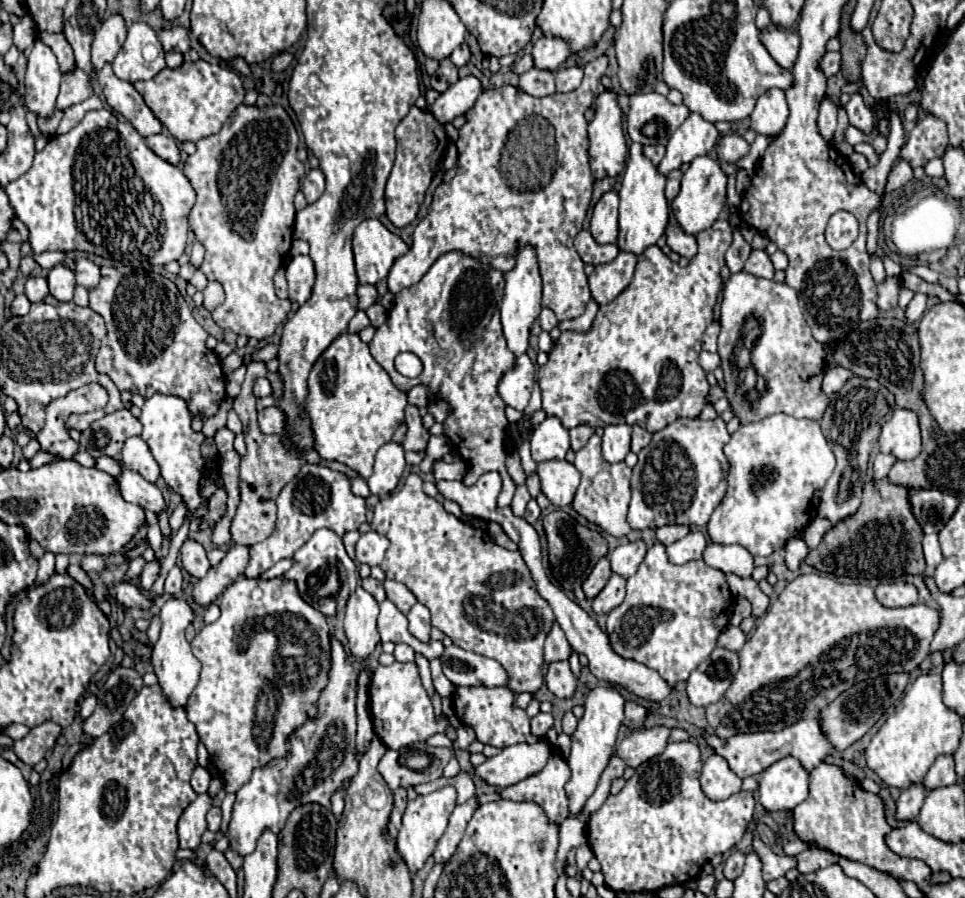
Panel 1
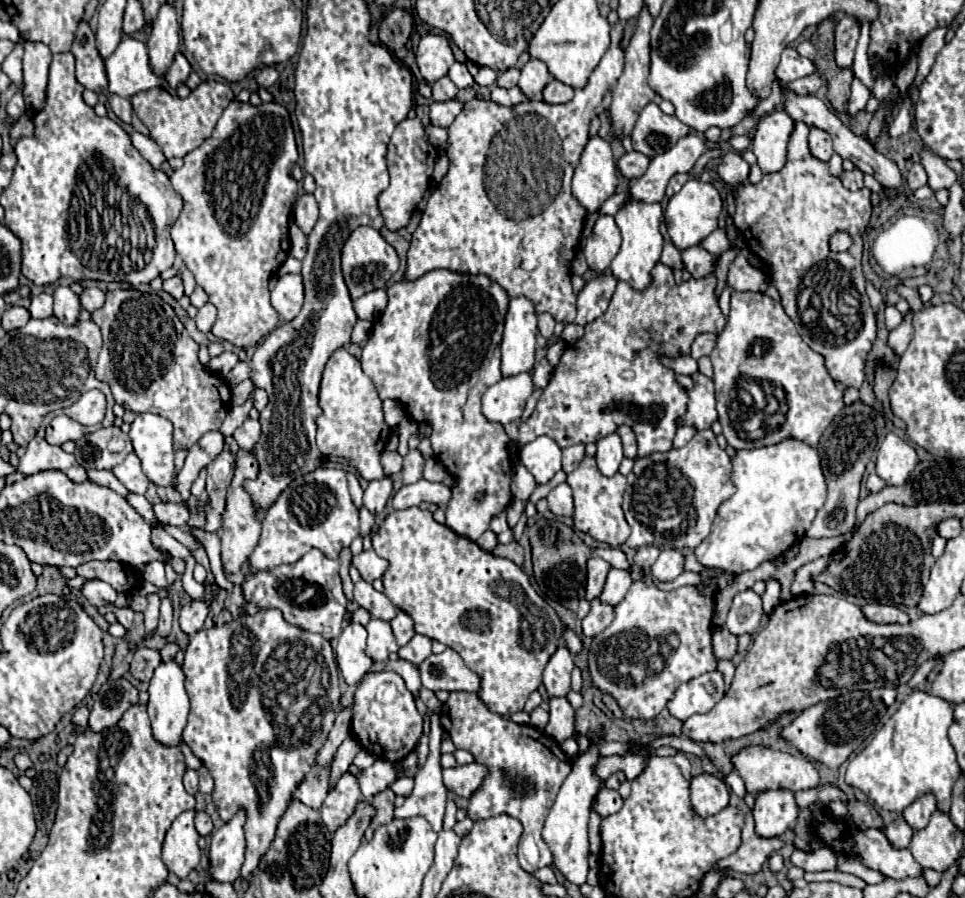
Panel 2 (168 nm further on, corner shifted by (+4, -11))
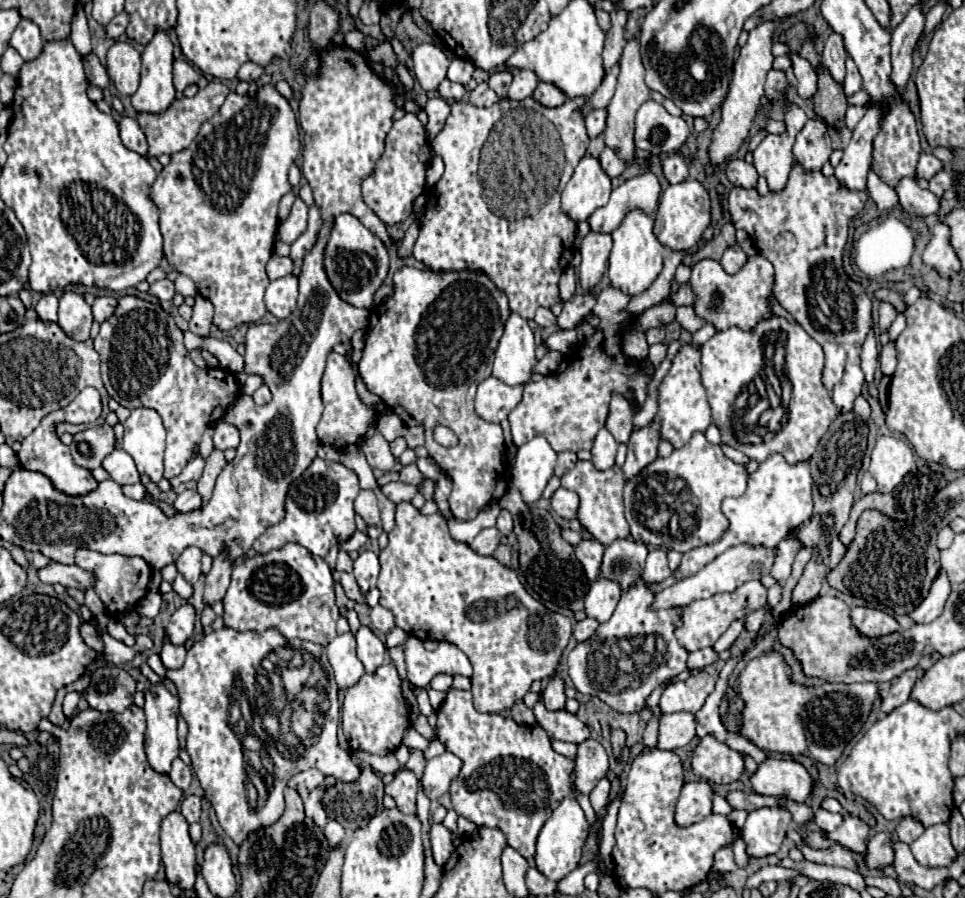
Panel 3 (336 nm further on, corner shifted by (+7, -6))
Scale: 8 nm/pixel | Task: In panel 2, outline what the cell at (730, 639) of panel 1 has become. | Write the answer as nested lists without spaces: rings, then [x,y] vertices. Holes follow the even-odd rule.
[[[721,659],[719,663],[717,663],[717,669],[723,673],[725,679],[725,694],[729,691],[729,681],[733,679],[733,671],[735,671],[735,665],[733,665],[733,661],[729,661],[729,659]]]

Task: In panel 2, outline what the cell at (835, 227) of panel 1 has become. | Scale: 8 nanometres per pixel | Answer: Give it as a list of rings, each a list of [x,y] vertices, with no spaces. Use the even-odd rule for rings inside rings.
[[[835,231],[829,239],[829,245],[831,245],[831,251],[835,253],[841,253],[841,251],[847,251],[851,245],[853,245],[853,239],[849,233],[845,231]]]

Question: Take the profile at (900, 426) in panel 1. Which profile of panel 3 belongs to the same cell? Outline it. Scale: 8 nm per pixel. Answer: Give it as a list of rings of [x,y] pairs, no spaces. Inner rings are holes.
[[[880,436],[870,460],[870,474],[878,482],[878,492],[892,492],[902,478],[914,468],[914,454],[904,440]]]

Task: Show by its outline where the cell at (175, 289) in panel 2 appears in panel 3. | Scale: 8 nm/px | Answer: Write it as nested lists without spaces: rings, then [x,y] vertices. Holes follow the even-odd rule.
[[[164,278],[164,280],[154,282],[154,284],[150,286],[148,294],[150,294],[150,296],[156,296],[158,300],[172,300],[176,292],[174,292],[174,284],[172,284],[168,278]]]

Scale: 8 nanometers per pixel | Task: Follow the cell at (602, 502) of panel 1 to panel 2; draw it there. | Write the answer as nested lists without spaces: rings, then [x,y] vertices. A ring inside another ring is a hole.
[[[585,457],[579,463],[579,467],[567,475],[567,483],[571,485],[573,499],[575,499],[575,513],[573,513],[575,529],[591,535],[593,539],[601,543],[607,543],[609,547],[621,547],[631,533],[631,527],[627,525],[623,509],[621,509],[621,499],[623,499],[623,491],[627,483],[625,477],[621,473],[613,477],[605,477],[597,469],[595,457]]]

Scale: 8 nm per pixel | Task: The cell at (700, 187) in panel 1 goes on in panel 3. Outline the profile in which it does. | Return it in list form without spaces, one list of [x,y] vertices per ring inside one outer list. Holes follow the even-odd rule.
[[[684,180],[680,184],[668,186],[666,192],[662,192],[654,220],[654,234],[662,246],[668,246],[670,250],[676,252],[692,250],[696,248],[708,224],[710,224],[710,198],[706,188],[698,180]]]

